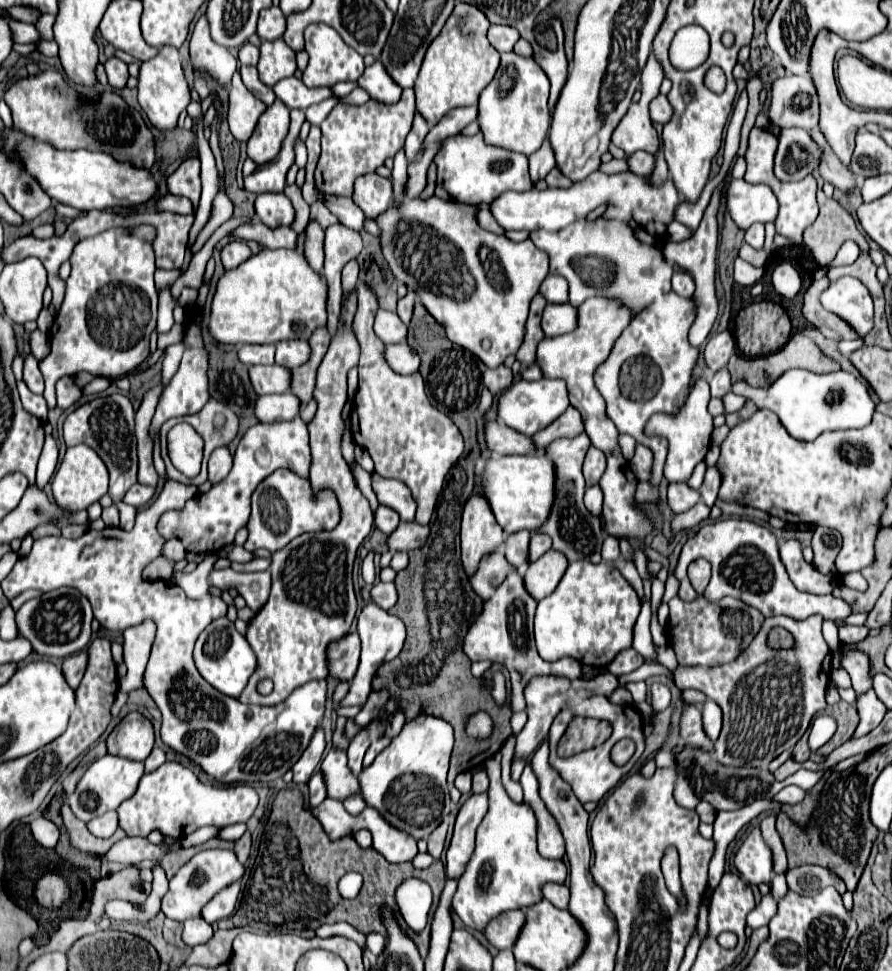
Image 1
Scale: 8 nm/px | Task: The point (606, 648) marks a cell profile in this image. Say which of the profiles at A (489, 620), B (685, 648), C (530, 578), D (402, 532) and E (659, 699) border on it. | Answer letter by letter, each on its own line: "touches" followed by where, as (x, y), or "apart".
A: touches (537, 648)
B: apart
C: touches (556, 585)
D: apart
E: apart

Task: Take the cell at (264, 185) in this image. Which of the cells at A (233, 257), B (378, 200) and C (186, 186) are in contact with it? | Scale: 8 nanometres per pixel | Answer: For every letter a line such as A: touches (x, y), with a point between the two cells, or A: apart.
A: apart
B: apart
C: apart

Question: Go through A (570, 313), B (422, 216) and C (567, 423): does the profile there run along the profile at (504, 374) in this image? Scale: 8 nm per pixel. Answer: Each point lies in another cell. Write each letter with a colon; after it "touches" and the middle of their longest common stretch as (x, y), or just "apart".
A: apart
B: touches (496, 367)
C: apart

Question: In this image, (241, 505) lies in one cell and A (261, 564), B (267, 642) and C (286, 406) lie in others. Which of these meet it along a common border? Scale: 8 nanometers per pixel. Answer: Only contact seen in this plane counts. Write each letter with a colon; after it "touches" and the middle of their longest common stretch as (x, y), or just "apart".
A: apart
B: touches (309, 449)
C: touches (280, 421)

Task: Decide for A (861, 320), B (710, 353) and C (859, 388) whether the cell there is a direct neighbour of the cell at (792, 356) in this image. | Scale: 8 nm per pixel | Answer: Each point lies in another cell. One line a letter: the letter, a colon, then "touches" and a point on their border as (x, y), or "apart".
A: apart
B: touches (729, 358)
C: touches (809, 370)

